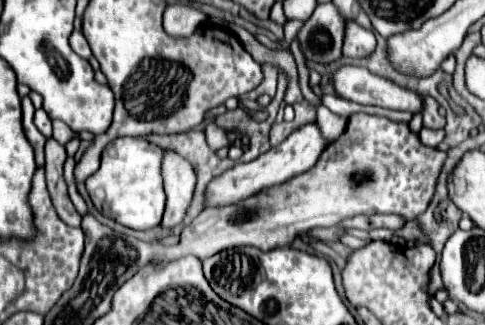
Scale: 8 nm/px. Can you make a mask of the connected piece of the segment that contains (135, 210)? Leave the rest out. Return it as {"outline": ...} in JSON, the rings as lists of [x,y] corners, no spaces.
{"outline":[[[118,138],[108,144],[102,152],[102,164],[98,172],[86,180],[86,188],[94,206],[104,216],[132,230],[150,230],[160,226],[166,206],[162,158],[164,156],[158,156],[158,146],[144,138]]]}

